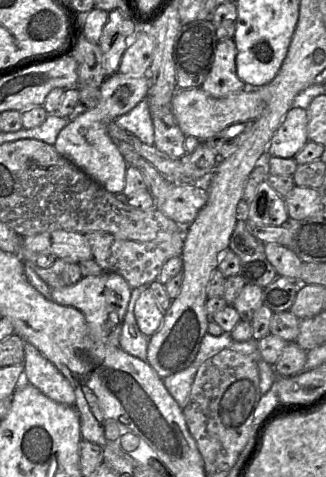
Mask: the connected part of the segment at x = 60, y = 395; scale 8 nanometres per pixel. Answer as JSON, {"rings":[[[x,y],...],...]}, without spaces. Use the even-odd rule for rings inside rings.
{"rings":[[[25,342],[24,377],[55,402],[75,407],[76,396],[70,382],[33,345]]]}

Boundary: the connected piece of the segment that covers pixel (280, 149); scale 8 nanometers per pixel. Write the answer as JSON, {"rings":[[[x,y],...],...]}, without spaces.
{"rings":[[[293,106],[272,137],[267,153],[269,156],[292,159],[308,141],[307,108]]]}

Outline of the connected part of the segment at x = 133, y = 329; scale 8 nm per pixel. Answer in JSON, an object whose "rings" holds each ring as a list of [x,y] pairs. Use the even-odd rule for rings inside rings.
{"rings":[[[140,286],[132,289],[131,298],[119,338],[119,347],[123,351],[143,361],[146,361],[147,359],[149,337],[140,331],[135,319],[134,307],[141,293],[147,288],[148,286]]]}

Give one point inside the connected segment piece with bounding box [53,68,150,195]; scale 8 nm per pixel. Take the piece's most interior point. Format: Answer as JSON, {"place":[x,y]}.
{"place":[84,141]}

